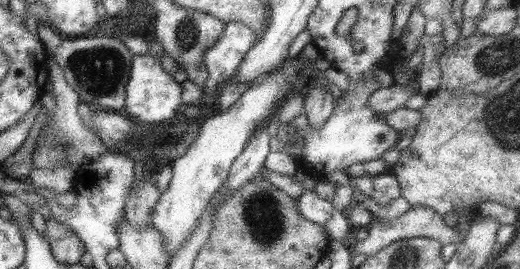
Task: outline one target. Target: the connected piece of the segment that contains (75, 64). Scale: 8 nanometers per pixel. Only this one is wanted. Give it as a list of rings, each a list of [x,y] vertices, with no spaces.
[[[76,38],[63,41],[63,61],[56,60],[69,86],[77,92],[80,102],[91,108],[115,110],[124,106],[126,84],[129,79],[129,65],[133,55],[123,41],[111,38]]]

